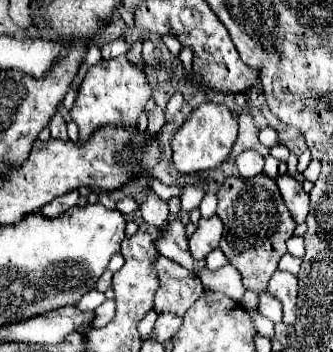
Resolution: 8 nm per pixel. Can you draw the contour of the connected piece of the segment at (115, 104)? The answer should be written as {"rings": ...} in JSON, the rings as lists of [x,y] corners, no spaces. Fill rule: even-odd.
{"rings":[[[125,56],[101,60],[85,74],[77,92],[77,100],[71,108],[71,118],[79,128],[79,142],[85,144],[93,136],[93,132],[97,132],[103,126],[135,128],[139,114],[143,112],[149,98],[151,86],[147,82],[147,76],[141,70],[137,70]]]}

